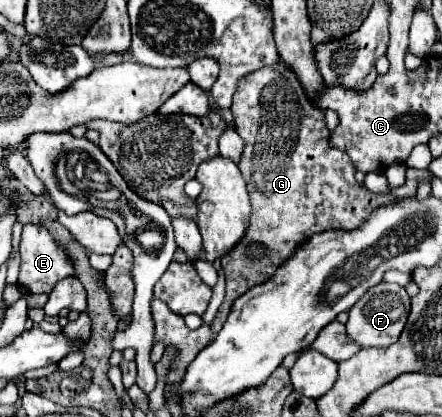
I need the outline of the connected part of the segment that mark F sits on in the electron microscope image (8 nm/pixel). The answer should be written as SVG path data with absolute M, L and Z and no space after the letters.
M382 282L370 288L370 292L366 292L366 296L362 296L362 300L358 300L358 304L354 304L354 308L348 310L350 318L346 322L346 332L350 340L354 340L354 344L358 344L360 348L372 348L372 346L386 348L398 340L408 320L408 312L410 312L410 296L406 294L406 290L398 284Z

